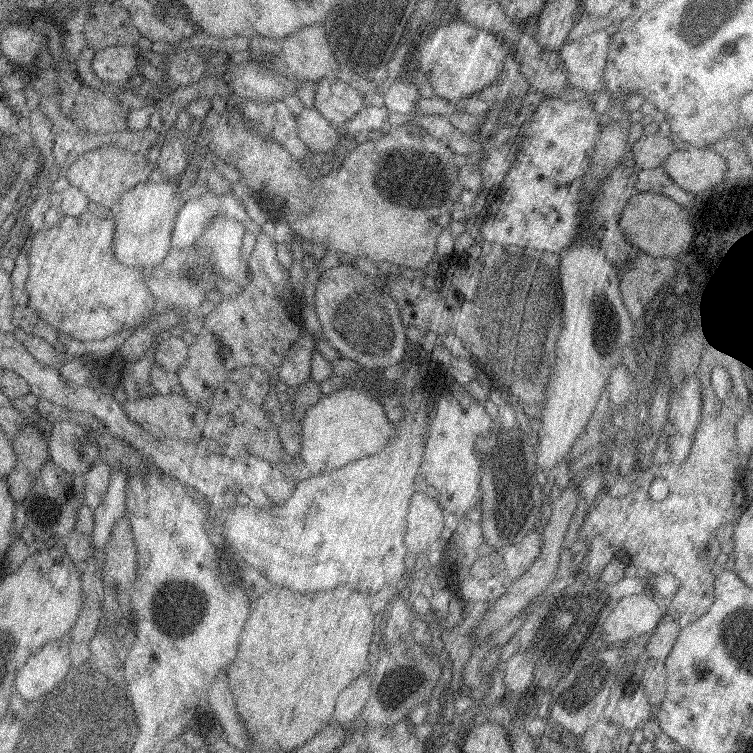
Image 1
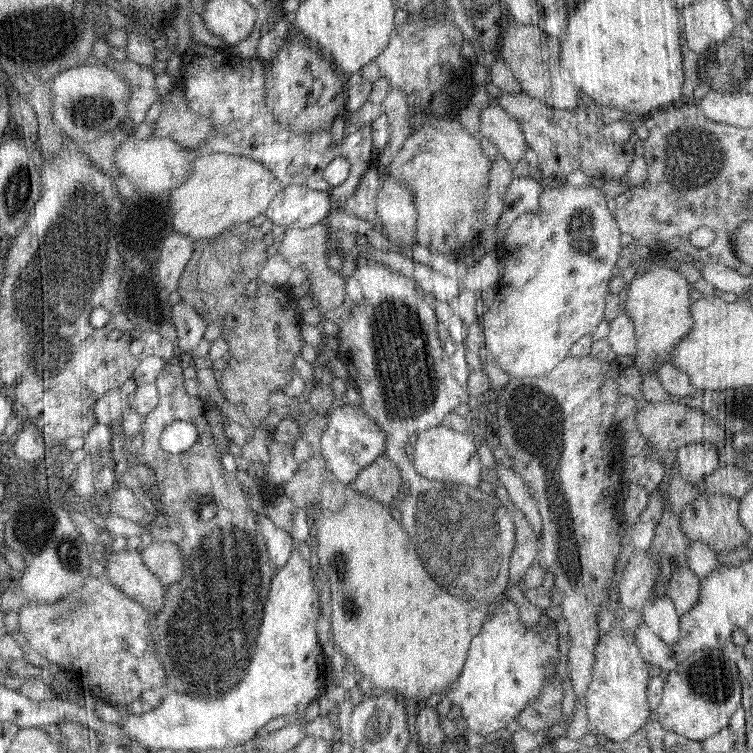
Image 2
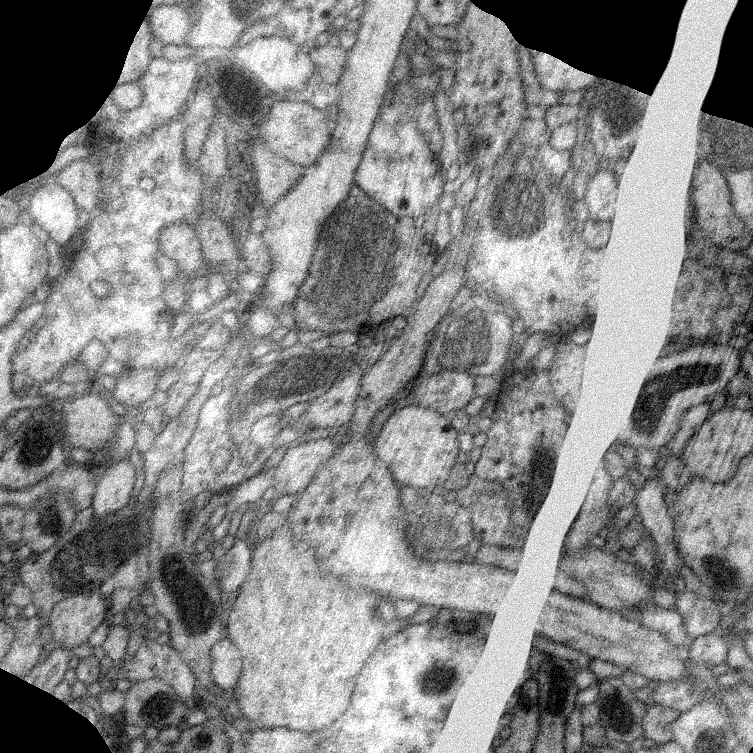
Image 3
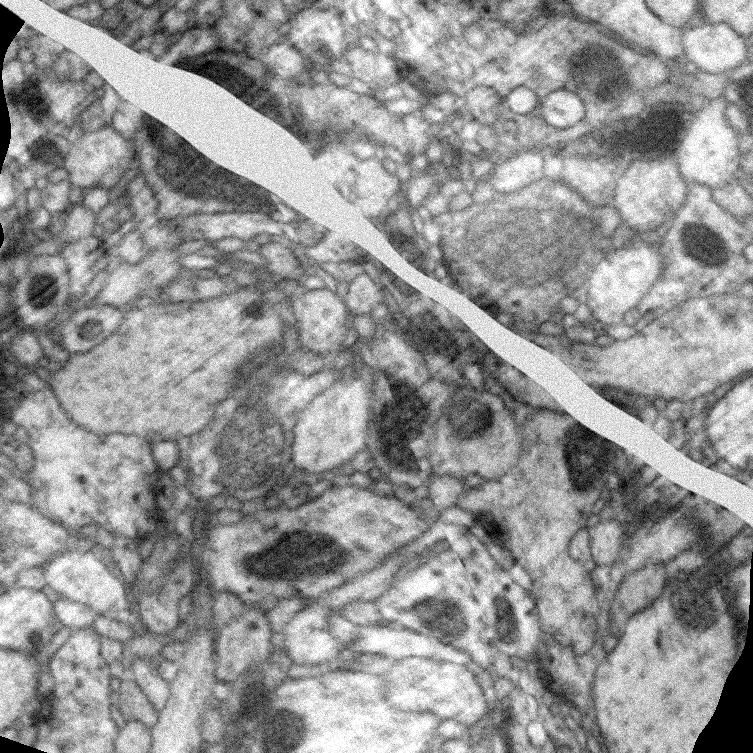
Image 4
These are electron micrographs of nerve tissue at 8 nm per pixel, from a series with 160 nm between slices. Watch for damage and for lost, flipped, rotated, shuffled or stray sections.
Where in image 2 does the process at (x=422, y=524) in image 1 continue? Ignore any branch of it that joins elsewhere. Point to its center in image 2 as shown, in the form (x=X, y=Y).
(x=383, y=480)

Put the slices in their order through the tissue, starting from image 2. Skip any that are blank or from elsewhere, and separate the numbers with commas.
2, 4, 3, 1

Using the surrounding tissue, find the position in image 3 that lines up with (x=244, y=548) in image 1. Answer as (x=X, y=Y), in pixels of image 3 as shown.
(x=415, y=591)

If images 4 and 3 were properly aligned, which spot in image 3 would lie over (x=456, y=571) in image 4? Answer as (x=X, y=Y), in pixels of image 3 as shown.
(x=570, y=387)

